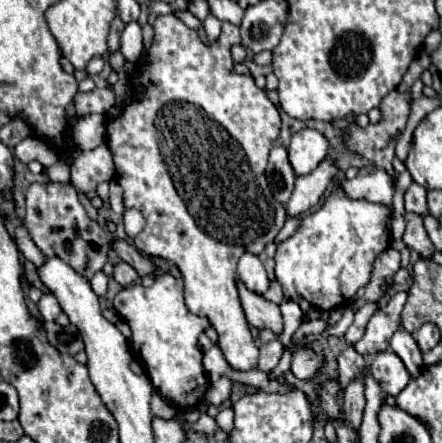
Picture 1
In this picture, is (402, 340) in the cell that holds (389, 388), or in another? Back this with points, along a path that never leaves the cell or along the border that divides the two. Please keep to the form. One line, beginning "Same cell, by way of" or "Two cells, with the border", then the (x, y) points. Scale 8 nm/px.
Two cells, with the border (390, 349), (401, 358), (405, 368), (412, 377)

